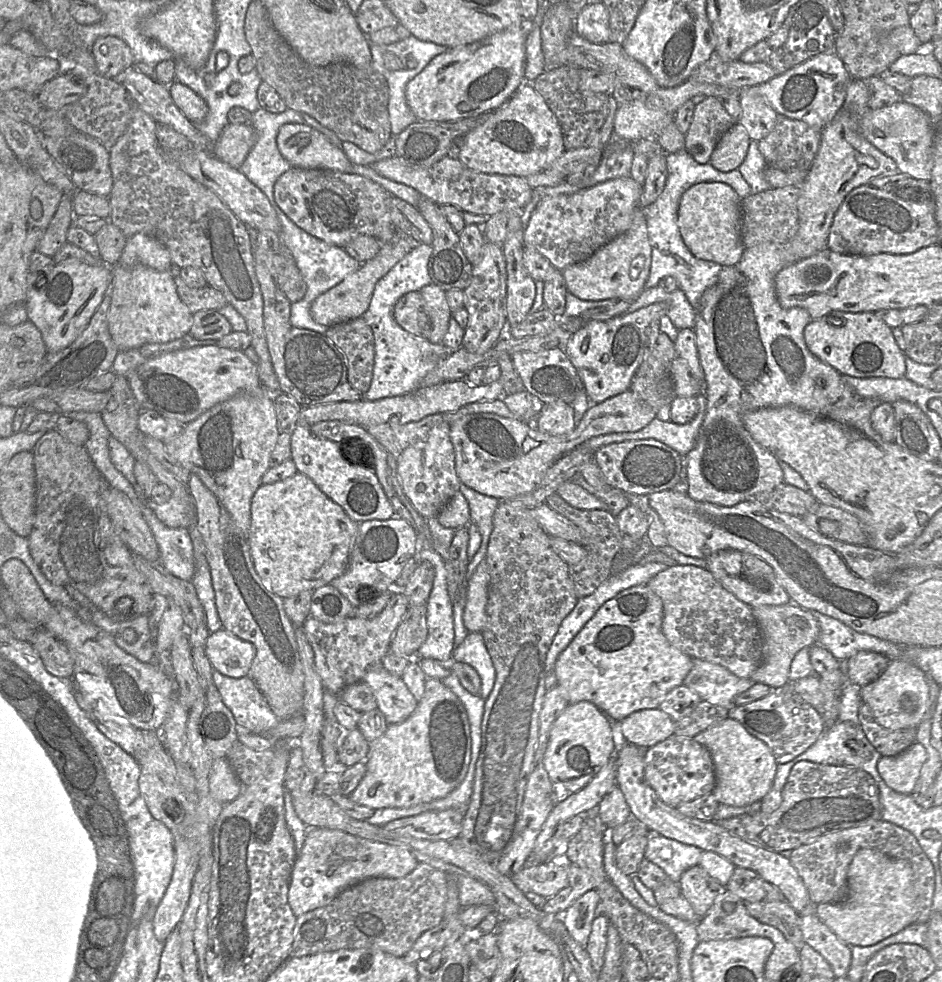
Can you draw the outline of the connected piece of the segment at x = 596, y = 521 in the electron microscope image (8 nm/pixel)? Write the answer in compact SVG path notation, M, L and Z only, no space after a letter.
M557 493L548 496L545 504L578 526L586 537L586 546L584 547L586 555L579 563L570 565L570 576L577 598L581 599L587 597L594 593L594 591L612 575L612 565L615 562L615 559L622 556L622 536L617 525L616 517L603 510L588 511L573 508L567 504Z

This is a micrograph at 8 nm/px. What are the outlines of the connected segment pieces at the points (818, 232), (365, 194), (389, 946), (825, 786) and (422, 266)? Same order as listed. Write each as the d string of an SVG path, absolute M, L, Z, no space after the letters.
M842 108L821 131L821 142L804 182L800 185L798 199L798 229L785 243L764 242L745 248L734 266L736 277L729 282L719 282L703 293L699 309L695 311L694 332L696 347L704 372L704 396L706 413L699 430L695 447L684 457L684 479L688 484L688 496L699 502L720 506L734 506L753 501L761 493L768 492L784 482L779 460L757 443L746 430L743 417L752 410L766 407L794 406L809 413L828 418L819 411L819 387L825 385L827 363L814 356L807 348L803 331L812 320L808 311L801 307L784 308L775 292L775 276L784 267L806 259L827 248L830 228L838 208L845 197L855 188L873 178L899 173L895 161L866 140L859 131L858 119Z
M290 167L276 180L273 195L276 205L295 225L340 248L359 235L372 236L379 242L388 242L395 235L386 206L386 198L392 194L360 175Z
M418 863L413 871L402 878L373 877L344 889L329 904L296 917L289 956L359 948L377 948L396 957L404 956L423 932L438 925L443 919L447 875L429 864Z
M798 762L781 791L782 802L773 813L758 811L718 822L732 835L773 852L794 850L823 835L881 820L879 789L865 771L845 766Z
M420 243L406 256L396 263L375 285L370 304L362 318L367 322L373 332L374 338L374 365L371 385L362 400L377 401L384 398L403 396L420 387L422 379L433 370L450 351L443 345L434 344L429 339L415 336L401 328L393 317L393 309L397 300L408 292L419 291L422 287L431 284L428 273L428 262L432 254L431 245Z

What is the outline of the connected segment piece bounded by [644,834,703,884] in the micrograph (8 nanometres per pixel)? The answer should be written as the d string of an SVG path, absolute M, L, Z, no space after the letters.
M651 834L644 858L662 869L674 883L679 882L687 869L698 865L703 850L659 834Z

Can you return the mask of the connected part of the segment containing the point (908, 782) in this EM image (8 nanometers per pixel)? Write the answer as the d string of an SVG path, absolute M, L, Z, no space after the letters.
M915 741L896 756L882 756L877 771L889 788L901 794L911 794L926 758L926 749Z

